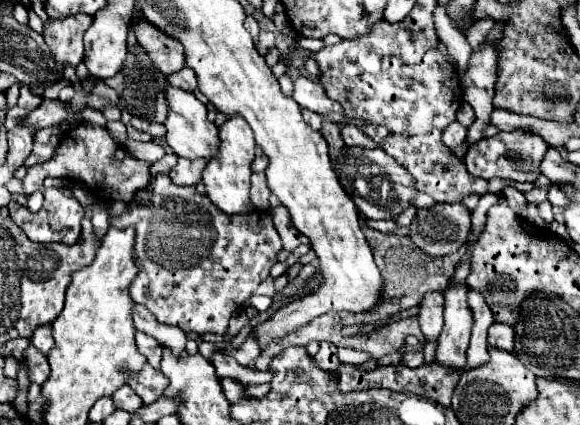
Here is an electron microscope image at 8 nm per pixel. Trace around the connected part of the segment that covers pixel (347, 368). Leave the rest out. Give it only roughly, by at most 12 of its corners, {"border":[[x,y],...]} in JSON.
{"border":[[339,366],[338,389],[387,388],[451,404],[459,372],[443,366]]}

